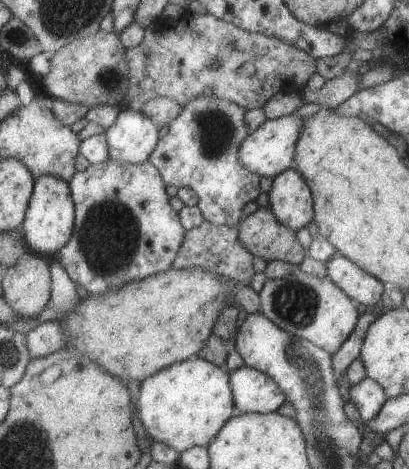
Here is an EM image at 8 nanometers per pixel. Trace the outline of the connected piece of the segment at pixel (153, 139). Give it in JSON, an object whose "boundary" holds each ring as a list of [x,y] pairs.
{"boundary":[[[122,106],[118,118],[105,130],[109,158],[120,164],[142,164],[156,148],[159,127],[142,110]]]}

